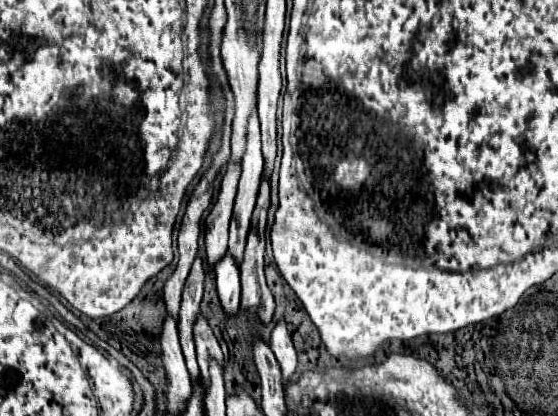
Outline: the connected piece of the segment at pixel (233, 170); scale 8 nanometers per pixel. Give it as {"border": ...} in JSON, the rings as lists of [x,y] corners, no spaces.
{"border":[[[229,162],[229,170],[221,180],[217,202],[205,220],[205,258],[207,258],[207,268],[211,278],[215,278],[215,264],[227,252],[227,232],[229,232],[235,194],[237,194],[239,174],[241,174],[241,168]]]}

